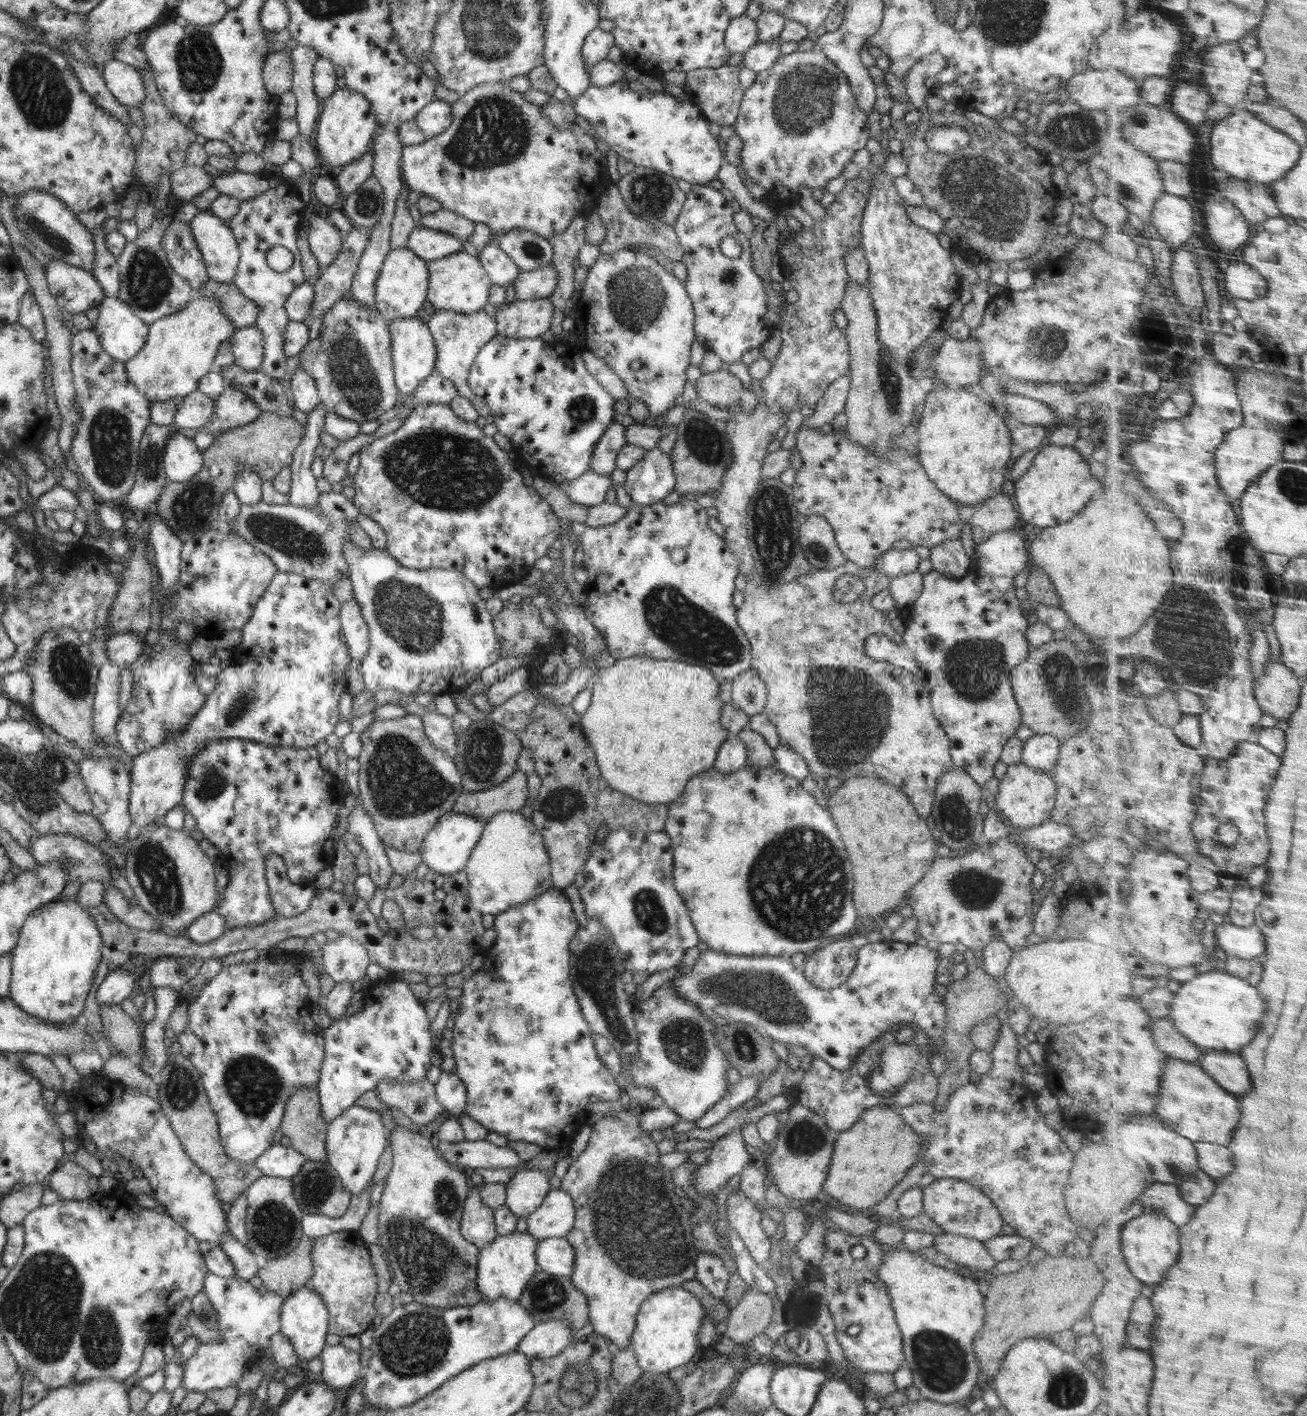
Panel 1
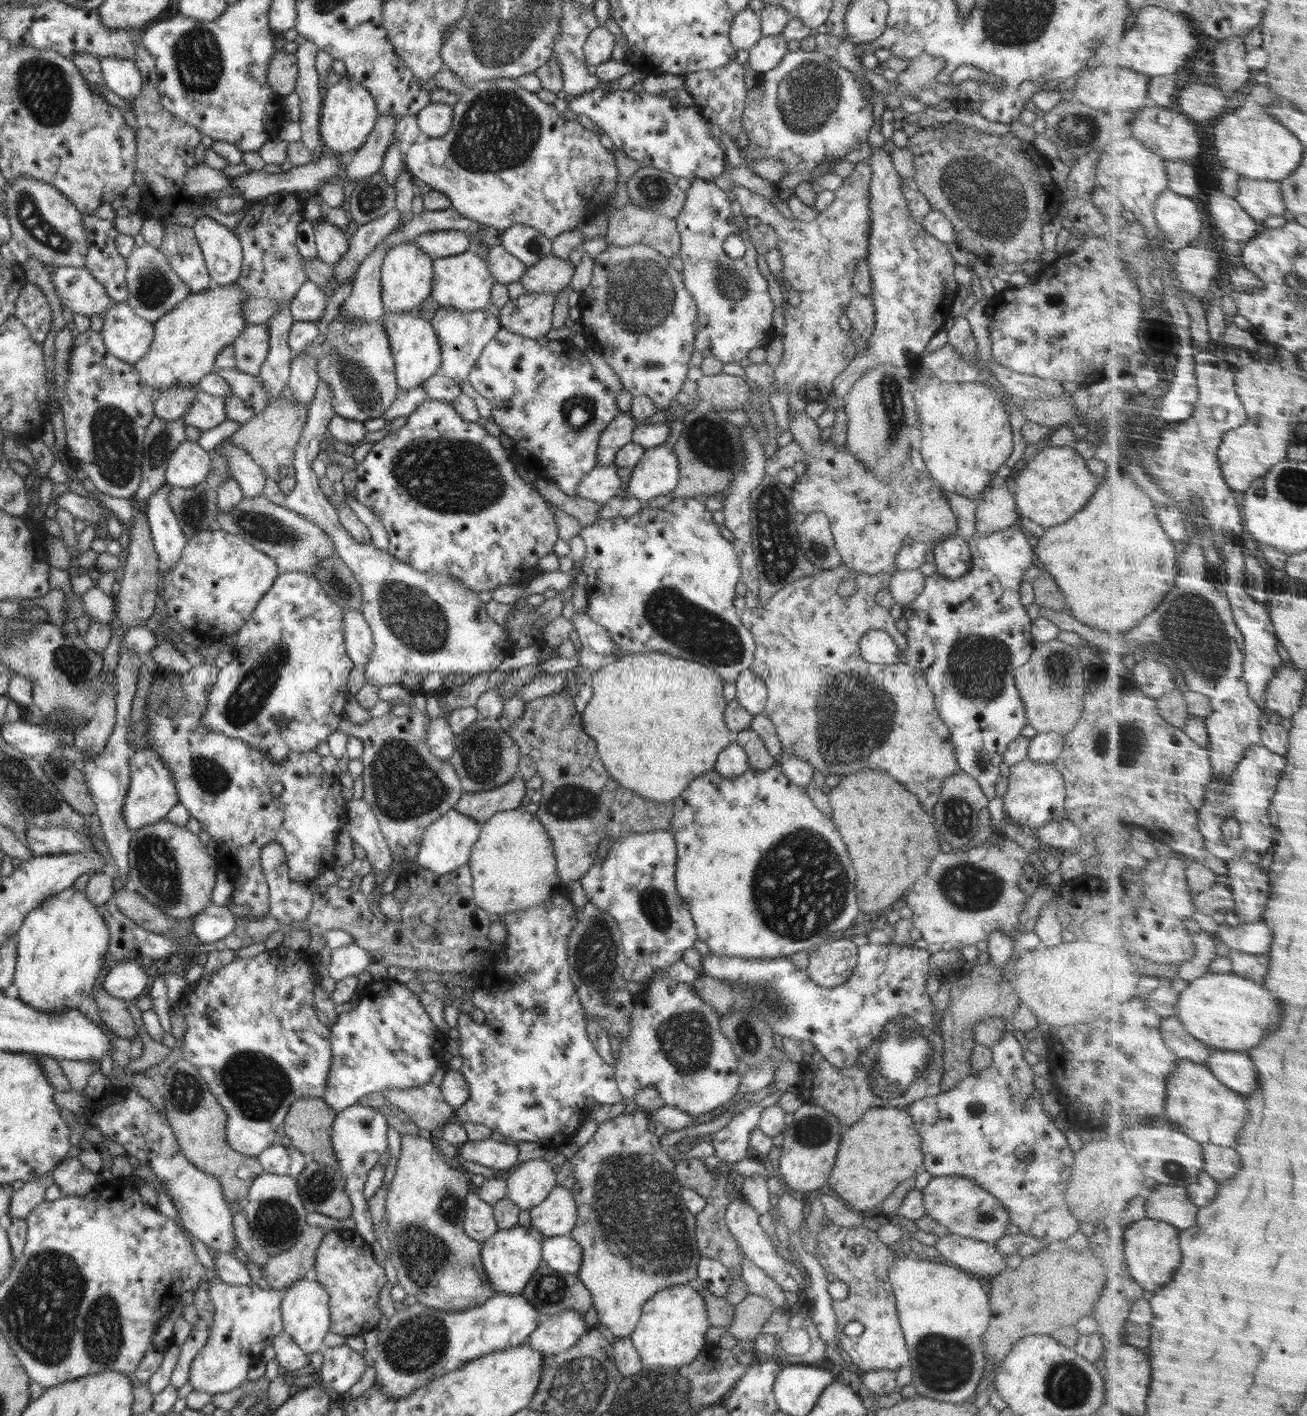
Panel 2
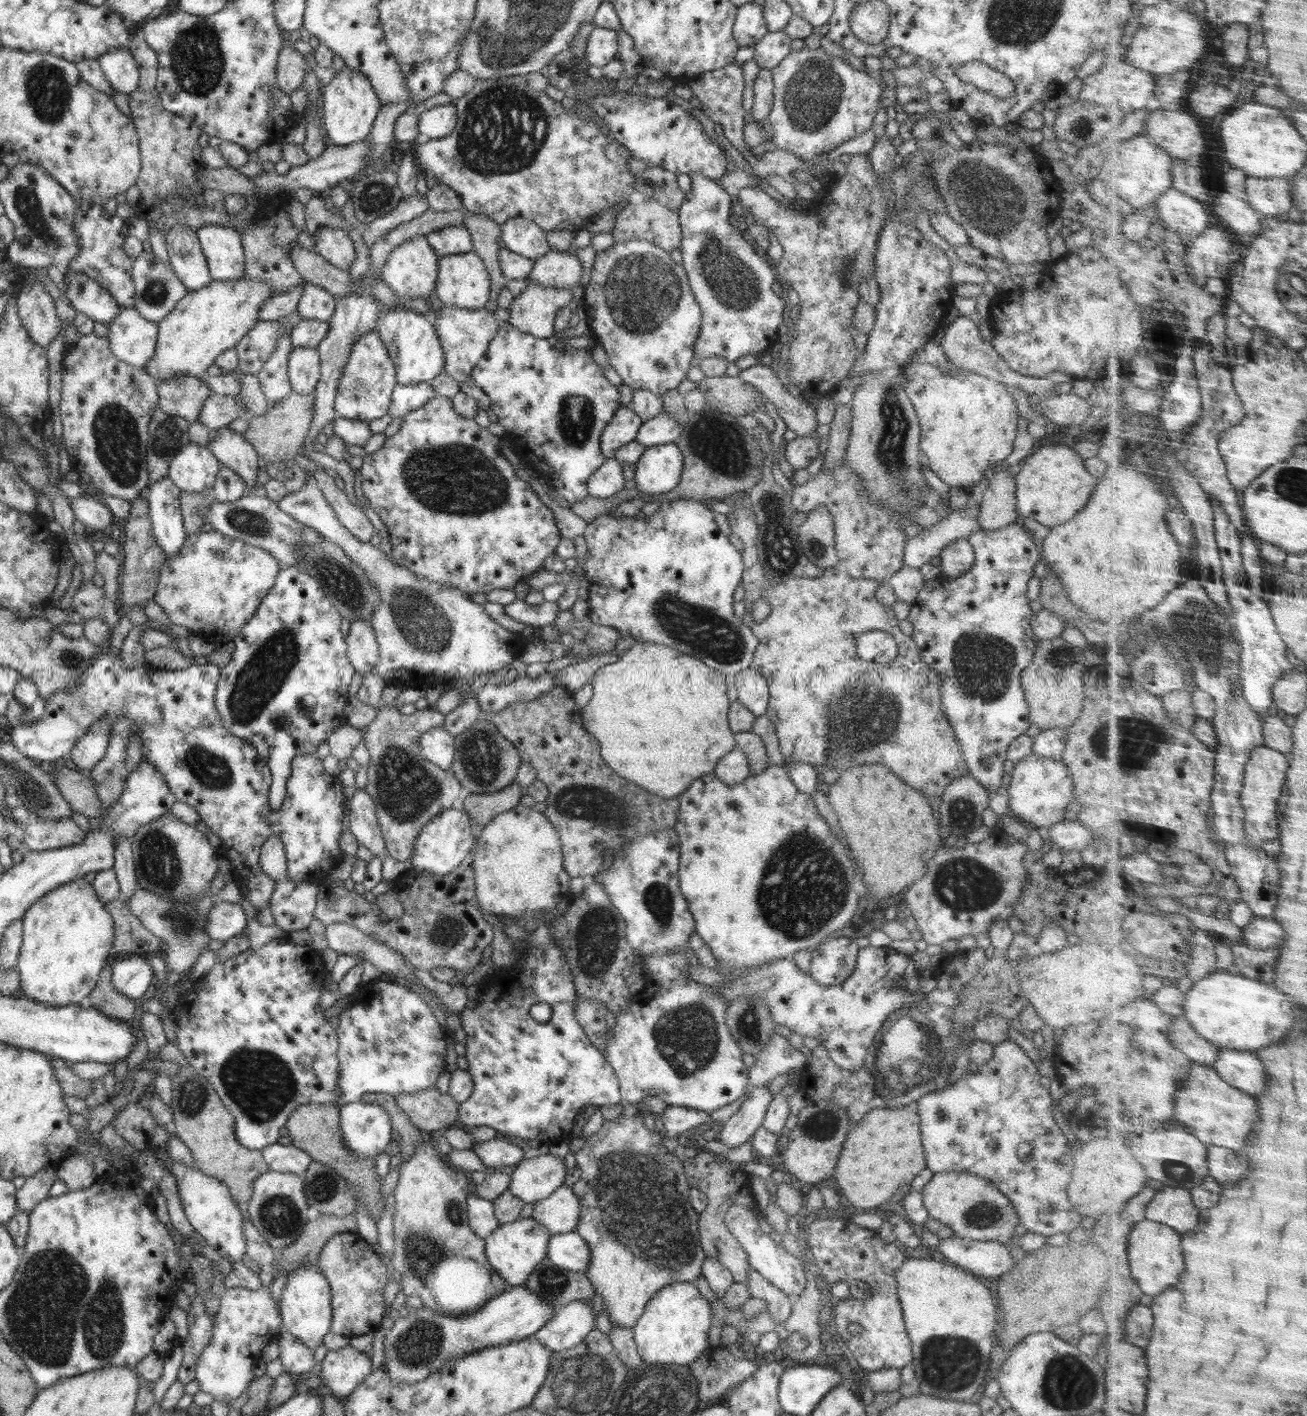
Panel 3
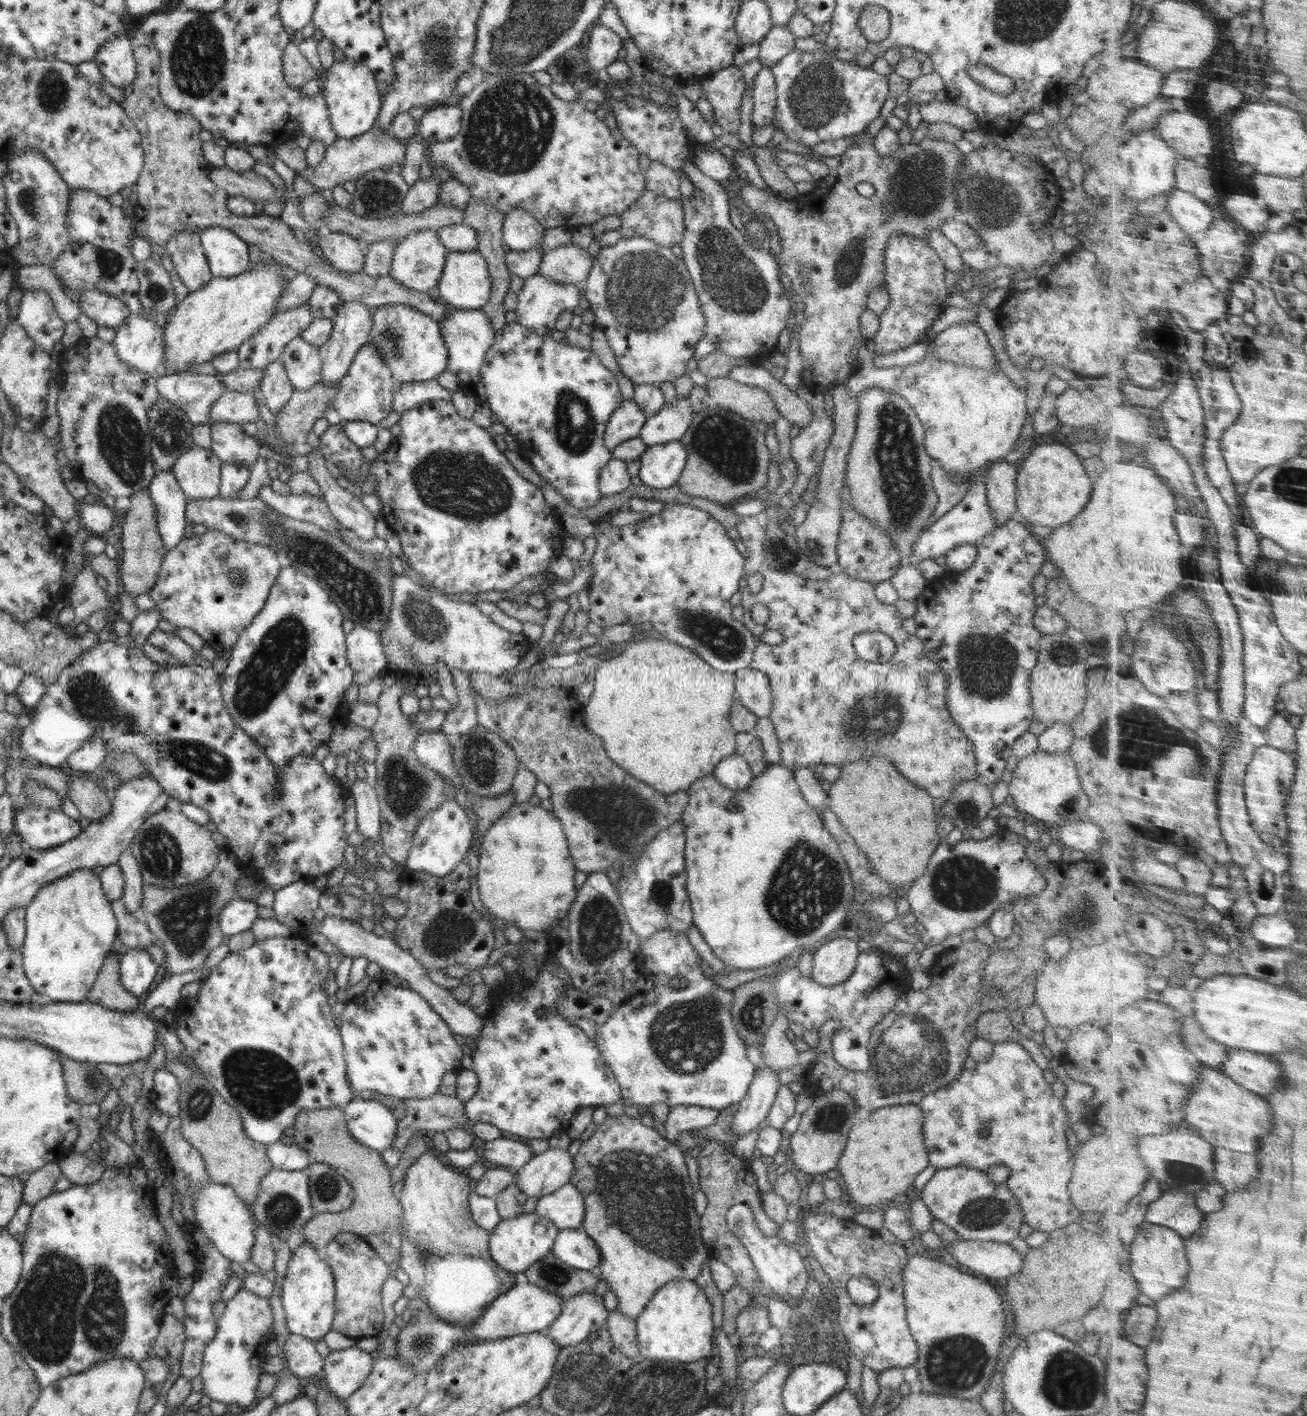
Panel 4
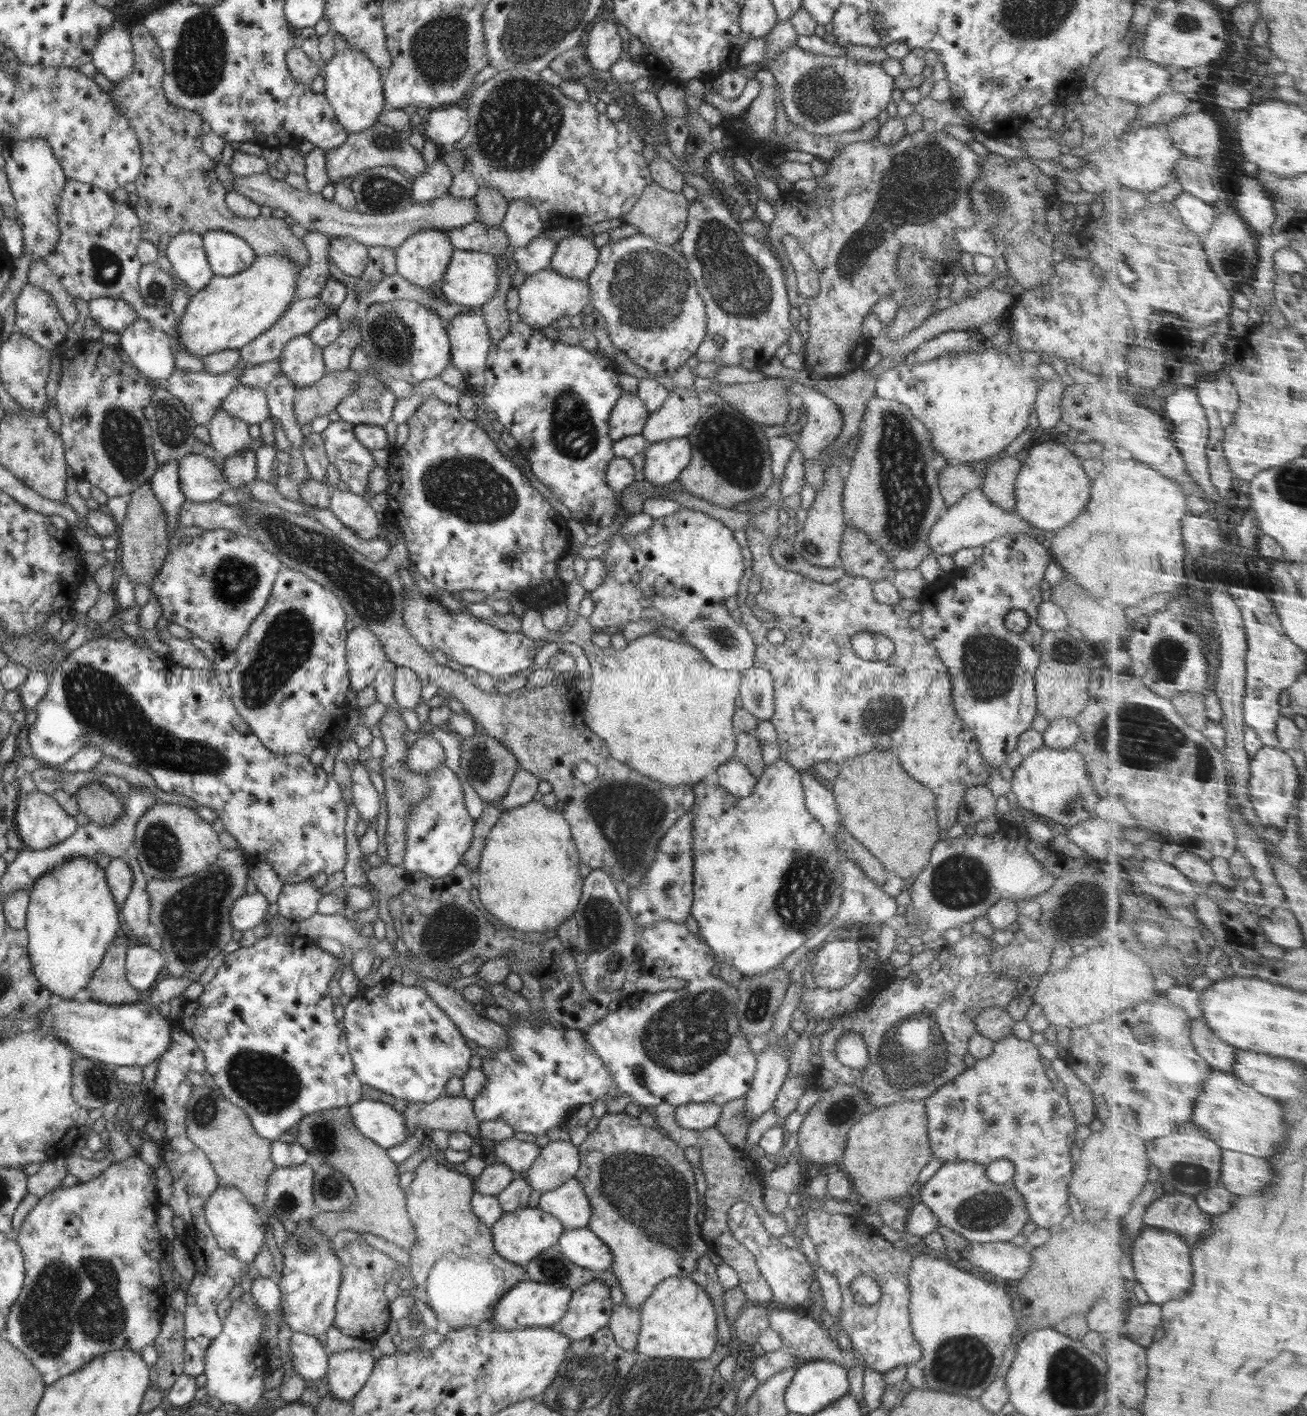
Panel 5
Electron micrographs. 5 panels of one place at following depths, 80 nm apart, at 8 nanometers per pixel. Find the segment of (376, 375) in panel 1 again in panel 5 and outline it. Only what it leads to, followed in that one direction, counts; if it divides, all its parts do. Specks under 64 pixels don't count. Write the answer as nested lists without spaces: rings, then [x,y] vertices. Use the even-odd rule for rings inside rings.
[[[357,371],[357,384],[335,408],[342,421],[383,427],[392,418],[397,398],[388,385],[370,371]]]

